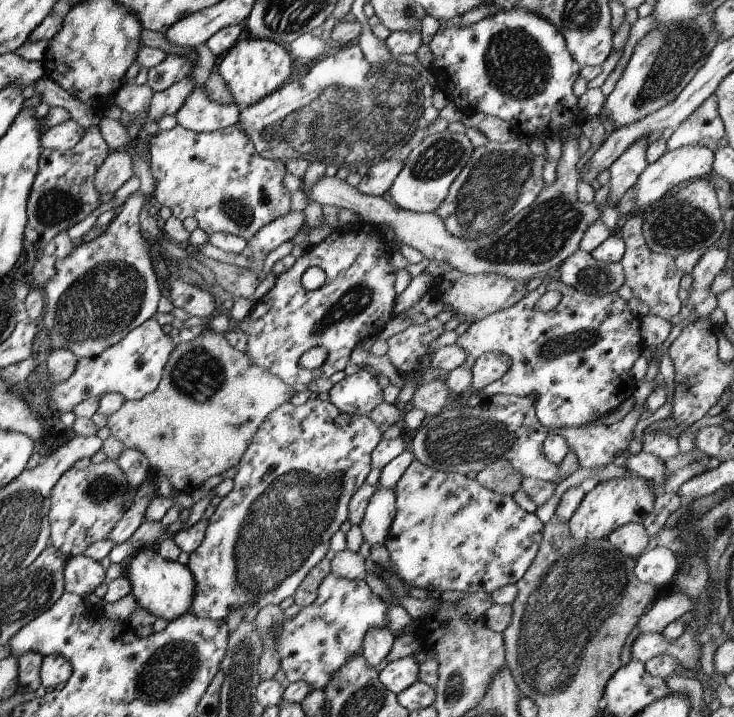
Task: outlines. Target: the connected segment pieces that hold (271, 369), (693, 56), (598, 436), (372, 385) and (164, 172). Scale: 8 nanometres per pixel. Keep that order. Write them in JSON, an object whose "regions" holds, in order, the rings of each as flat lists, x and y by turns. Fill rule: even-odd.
{"regions":[[[360,221,357,224,347,223,333,228,331,233,318,244,309,245,302,256,295,259,293,265,285,272,275,276,273,286,252,306,249,316,241,322,231,321,230,327,247,336,246,355,250,362,270,375,275,374,285,384,309,384,319,378,329,378,333,372,343,370,349,354,359,340,377,336,385,323,393,316,393,303,396,297,393,291,395,269,389,264,392,248,379,242,369,232,370,226],[309,266,317,266,325,273,323,285,315,290,305,290,299,283,300,276],[309,348,325,348,325,362,315,370,299,366,299,356]],[[712,12,653,28,633,47,630,58,613,90,603,97,601,116,614,125,614,130,643,120,645,116,673,102,677,95,705,64,717,43]],[[640,379,636,381,636,387,632,397,635,399,634,408,631,409,620,421,613,422,607,426,603,424,587,424,584,426,575,426,575,428,555,428,555,430,549,430,548,434,556,434,561,436,567,444,568,450,573,450,573,454,577,456,577,464,579,468,599,468,599,466,607,466,611,463,613,457,617,452,624,452,632,438,633,426,635,426,636,419,641,414,647,414,645,405,645,398,655,390,657,384,653,380,651,382,645,382]],[[363,366,351,375,333,384,324,396,340,412,348,415,369,416,369,413,383,401,382,388,377,377]],[[237,124,209,133,196,133,176,125,149,138,148,152,150,173,155,180,150,197,152,207,167,206,171,216,180,221,187,216,195,218,197,226,205,234,229,233,249,242,262,226,290,211,291,192,281,183,286,173,284,163,259,156]]]}

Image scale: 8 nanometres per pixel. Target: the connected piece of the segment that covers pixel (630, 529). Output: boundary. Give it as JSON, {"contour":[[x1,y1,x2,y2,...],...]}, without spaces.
{"contour":[[629,522,615,528,607,539,617,551,623,552,629,558,637,558,647,546,648,536,642,523]]}

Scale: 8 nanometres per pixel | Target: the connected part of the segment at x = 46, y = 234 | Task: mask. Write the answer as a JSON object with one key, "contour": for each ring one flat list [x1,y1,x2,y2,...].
{"contour":[[98,125,84,129,77,144,64,151,40,149,37,172,27,196,27,222,24,238,31,244,47,244,59,232,71,228,99,206,99,193,93,188,93,176,109,150]]}

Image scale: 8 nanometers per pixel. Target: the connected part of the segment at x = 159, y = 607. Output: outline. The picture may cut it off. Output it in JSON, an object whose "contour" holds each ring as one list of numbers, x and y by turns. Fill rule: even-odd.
{"contour":[[144,545,124,562,123,575,129,580,136,604,167,622,183,616,191,608,195,582,187,565,165,560,152,545]]}

